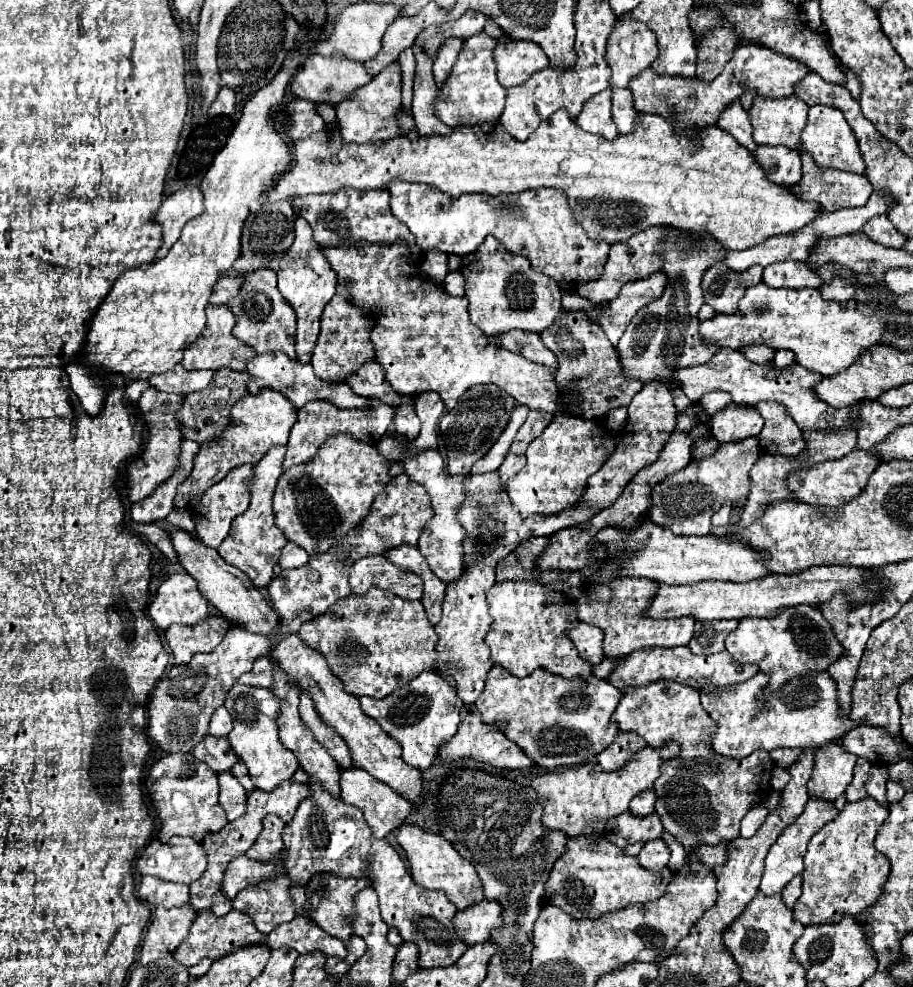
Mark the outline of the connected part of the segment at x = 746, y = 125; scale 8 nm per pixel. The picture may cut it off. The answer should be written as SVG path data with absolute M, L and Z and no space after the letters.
M735 100L731 102L719 116L717 120L717 126L721 130L727 130L741 146L745 146L749 152L753 152L757 148L757 144L753 142L753 128L751 128L751 122L749 122L749 114L743 110L741 102Z

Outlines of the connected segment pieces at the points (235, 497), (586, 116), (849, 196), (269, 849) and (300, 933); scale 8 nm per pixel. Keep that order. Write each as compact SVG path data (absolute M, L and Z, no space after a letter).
M239 466L239 468L231 470L227 474L227 478L223 478L219 484L207 488L201 502L195 506L195 510L193 510L195 530L197 530L197 536L203 538L203 542L207 542L207 546L217 548L227 538L233 518L237 518L239 514L243 514L247 510L249 498L251 498L251 494L249 494L251 474L253 474L253 466Z
M603 90L591 96L583 104L583 110L577 114L575 124L585 132L613 140L619 132L611 118L611 90Z
M801 154L803 160L803 176L801 180L791 186L791 192L803 200L809 202L817 202L821 206L821 210L825 212L835 212L841 208L851 208L851 206L865 206L867 198L871 196L871 182L867 182L867 178L863 178L863 174L853 174L853 172L843 172L843 170L835 170L835 168L821 168L813 162L813 158L809 154Z
M269 814L263 820L263 830L261 830L259 838L247 850L245 856L251 858L251 860L259 860L259 862L271 862L271 860L275 860L277 854L283 850L283 840L281 840L283 826L285 826L285 822L279 816Z
M295 916L291 922L279 924L269 934L269 948L293 948L299 954L321 952L339 960L347 958L345 944L319 930L315 924L311 924L307 916Z

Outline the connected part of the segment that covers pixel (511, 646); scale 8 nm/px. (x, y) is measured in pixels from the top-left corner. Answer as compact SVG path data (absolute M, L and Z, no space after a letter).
M503 582L495 584L487 592L487 600L493 624L489 626L485 644L489 646L495 664L519 678L531 674L537 668L563 678L585 680L591 676L591 664L579 656L565 634L567 626L577 618L573 614L573 606L565 604L563 598L559 598L559 592L541 586L539 582Z

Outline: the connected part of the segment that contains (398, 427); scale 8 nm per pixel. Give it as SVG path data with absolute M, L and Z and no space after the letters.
M401 396L401 404L395 408L395 414L393 414L393 424L395 424L395 432L399 436L405 436L407 442L417 438L421 430L421 422L415 414L411 396Z

